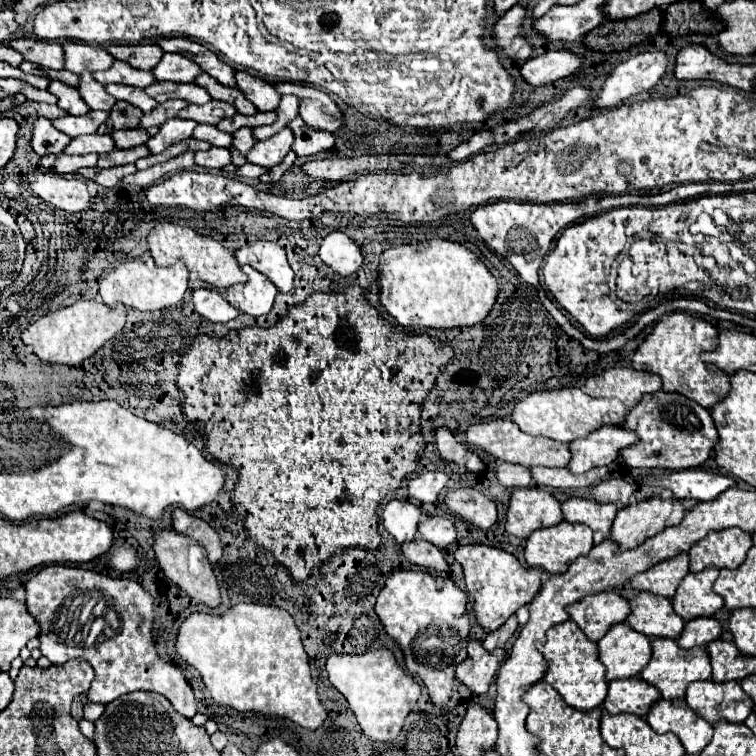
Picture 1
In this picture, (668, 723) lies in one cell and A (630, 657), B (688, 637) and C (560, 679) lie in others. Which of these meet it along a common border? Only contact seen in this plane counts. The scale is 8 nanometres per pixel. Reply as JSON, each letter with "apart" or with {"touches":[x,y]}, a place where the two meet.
{"A":"apart","B":"apart","C":"apart"}

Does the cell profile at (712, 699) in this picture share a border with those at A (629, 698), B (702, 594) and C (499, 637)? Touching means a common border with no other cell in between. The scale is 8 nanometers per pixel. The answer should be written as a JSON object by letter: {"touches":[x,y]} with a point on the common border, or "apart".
{"A":"apart","B":"apart","C":"apart"}

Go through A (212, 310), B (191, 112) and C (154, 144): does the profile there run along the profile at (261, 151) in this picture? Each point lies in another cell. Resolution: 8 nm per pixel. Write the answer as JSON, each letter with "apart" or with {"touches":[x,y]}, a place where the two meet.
{"A":"apart","B":"apart","C":"apart"}

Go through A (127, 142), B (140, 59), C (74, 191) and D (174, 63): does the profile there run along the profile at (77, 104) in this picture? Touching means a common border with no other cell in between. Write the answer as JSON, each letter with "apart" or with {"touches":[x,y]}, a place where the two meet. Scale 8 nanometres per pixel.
{"A":"apart","B":"apart","C":"apart","D":"apart"}

